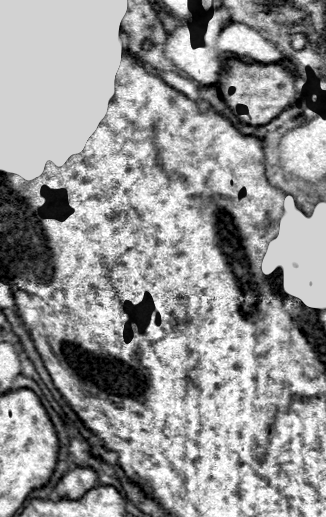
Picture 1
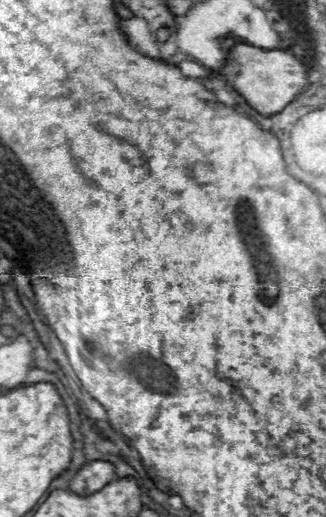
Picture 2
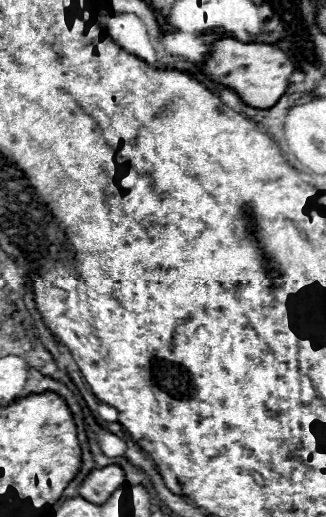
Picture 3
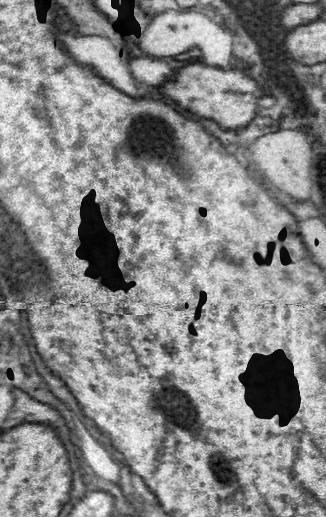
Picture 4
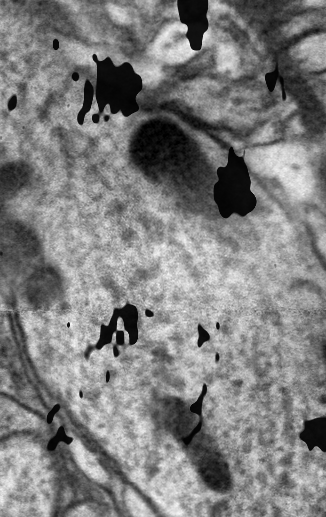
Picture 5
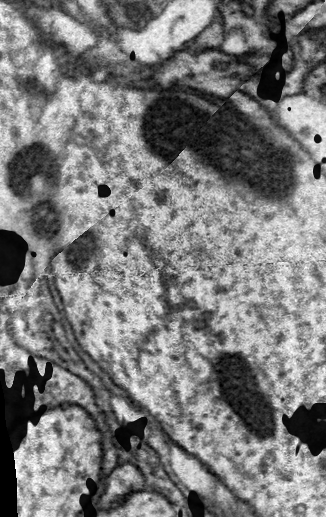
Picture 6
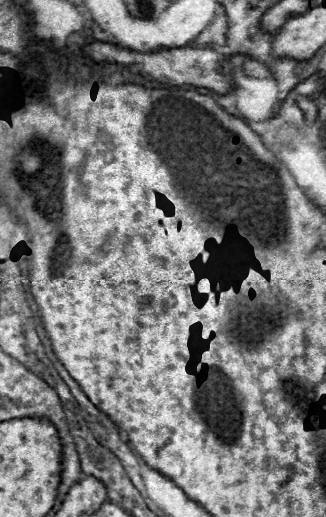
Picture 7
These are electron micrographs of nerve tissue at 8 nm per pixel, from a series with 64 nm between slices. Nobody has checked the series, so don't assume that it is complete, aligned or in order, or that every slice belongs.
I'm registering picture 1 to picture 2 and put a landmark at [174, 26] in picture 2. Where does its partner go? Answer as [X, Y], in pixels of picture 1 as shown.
[157, 37]

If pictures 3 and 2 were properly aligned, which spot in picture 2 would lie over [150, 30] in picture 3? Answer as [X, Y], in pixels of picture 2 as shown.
[156, 31]

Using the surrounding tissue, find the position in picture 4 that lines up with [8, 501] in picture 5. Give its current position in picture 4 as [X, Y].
[16, 493]

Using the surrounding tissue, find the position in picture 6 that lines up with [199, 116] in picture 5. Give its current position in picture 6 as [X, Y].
[210, 90]

